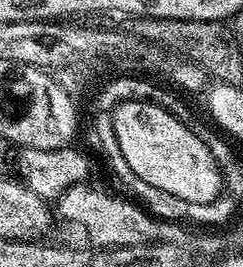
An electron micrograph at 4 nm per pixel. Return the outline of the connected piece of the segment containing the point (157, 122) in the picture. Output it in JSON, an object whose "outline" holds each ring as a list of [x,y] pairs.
{"outline":[[[156,101],[119,103],[112,107],[111,119],[115,140],[136,176],[155,184],[155,188],[163,188],[163,192],[171,192],[171,196],[195,200],[195,204],[214,202],[222,197],[222,176],[216,160],[203,140],[195,136],[182,119]]]}

